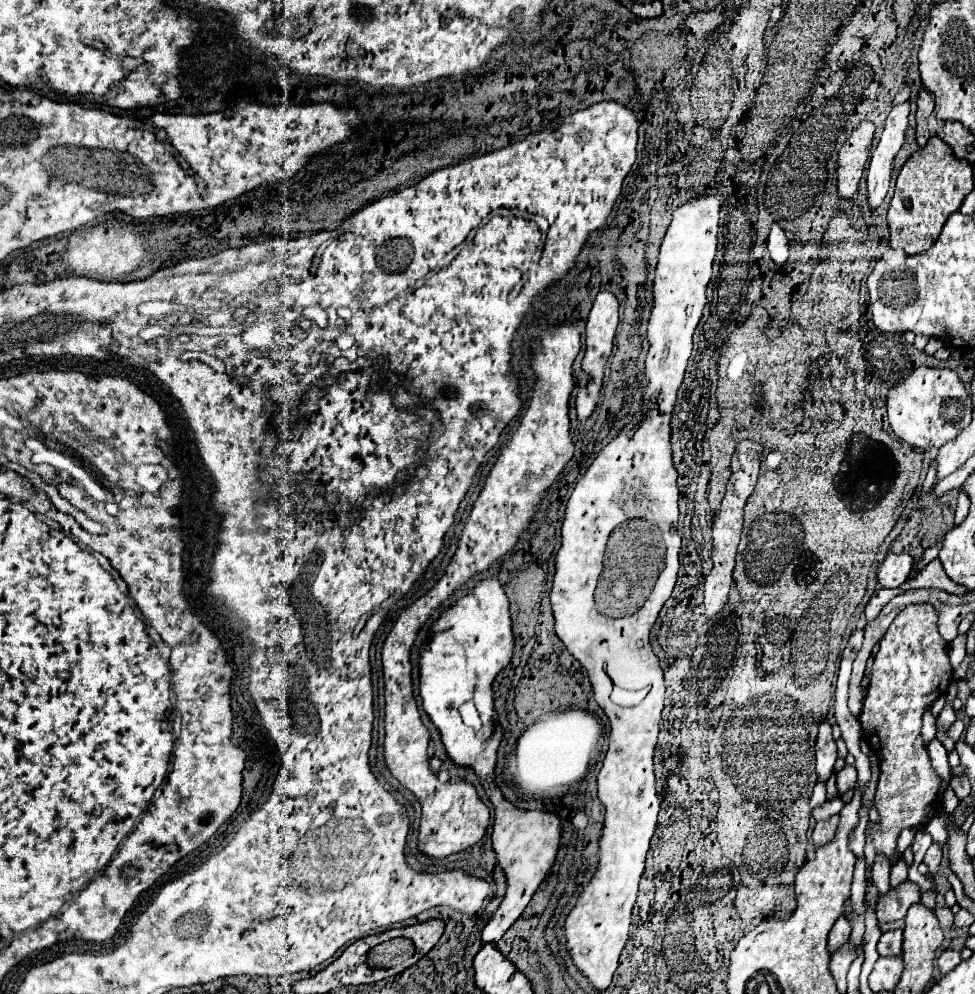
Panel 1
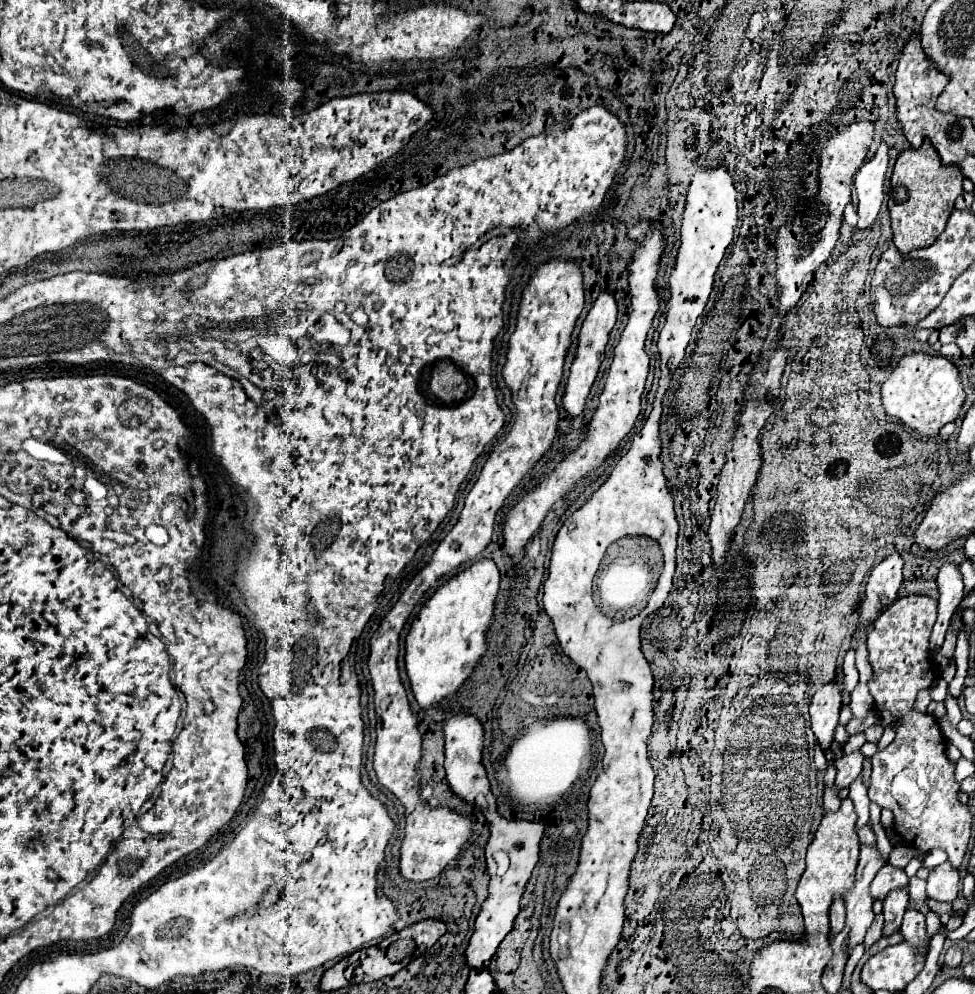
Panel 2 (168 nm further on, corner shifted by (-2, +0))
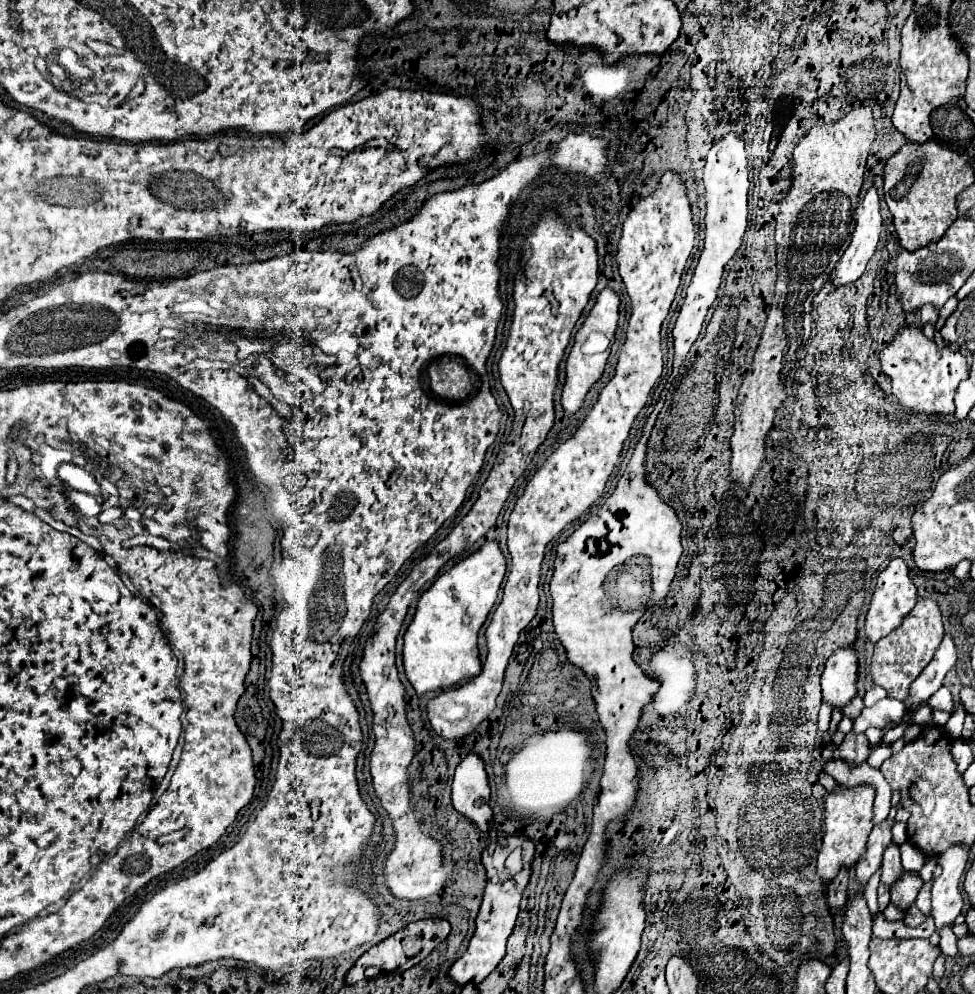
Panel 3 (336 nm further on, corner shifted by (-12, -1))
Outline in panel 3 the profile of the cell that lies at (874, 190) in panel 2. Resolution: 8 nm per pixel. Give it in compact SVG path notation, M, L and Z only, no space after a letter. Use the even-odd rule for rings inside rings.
M871 187L861 203L851 245L847 247L847 251L843 253L843 257L839 259L835 267L835 277L831 279L835 287L855 283L863 275L869 259L875 253L879 233L881 233L879 197L877 197L875 187Z

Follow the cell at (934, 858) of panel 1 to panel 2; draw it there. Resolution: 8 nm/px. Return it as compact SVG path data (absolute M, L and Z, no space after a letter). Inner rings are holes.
M949 862L939 864L933 868L927 878L927 896L941 900L941 902L953 902L959 892L959 874L953 870Z

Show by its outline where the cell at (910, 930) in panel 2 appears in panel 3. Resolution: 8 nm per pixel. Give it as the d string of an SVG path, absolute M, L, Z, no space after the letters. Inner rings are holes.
M911 905L911 907L907 909L907 913L905 913L903 923L905 923L907 927L919 927L925 919L927 919L927 917L925 917L925 915L915 907L915 905Z

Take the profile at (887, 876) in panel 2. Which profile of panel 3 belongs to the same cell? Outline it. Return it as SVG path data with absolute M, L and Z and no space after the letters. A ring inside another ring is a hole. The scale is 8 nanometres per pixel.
M893 841L885 853L883 853L883 863L881 863L883 875L881 875L881 883L891 885L901 873L903 873L903 865L901 865L901 853L899 853L899 845Z

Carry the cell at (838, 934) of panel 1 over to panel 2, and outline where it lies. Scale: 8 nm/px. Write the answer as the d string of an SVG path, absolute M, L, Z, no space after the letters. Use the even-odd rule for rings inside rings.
M835 898L831 910L829 910L829 918L831 918L831 934L837 936L843 926L845 926L845 904L843 898Z

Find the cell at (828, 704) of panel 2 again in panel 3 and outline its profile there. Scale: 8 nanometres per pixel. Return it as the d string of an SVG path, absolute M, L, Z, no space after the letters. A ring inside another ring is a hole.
M853 645L835 649L821 675L823 699L833 707L845 707L857 695L857 669L859 659Z

